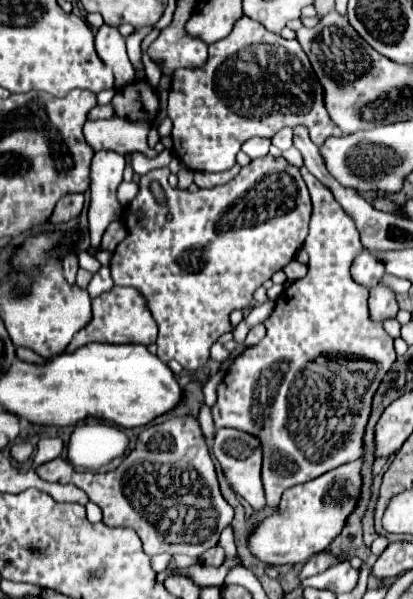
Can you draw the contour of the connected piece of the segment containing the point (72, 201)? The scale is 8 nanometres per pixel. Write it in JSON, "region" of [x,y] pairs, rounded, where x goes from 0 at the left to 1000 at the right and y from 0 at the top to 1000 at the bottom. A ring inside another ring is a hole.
{"region":[[[165,324],[165,327],[155,327],[155,331],[136,341],[121,371],[126,371],[126,374],[169,371],[174,364],[184,364],[184,361],[194,357],[199,344],[203,344],[203,327],[199,327],[199,324]]]}

